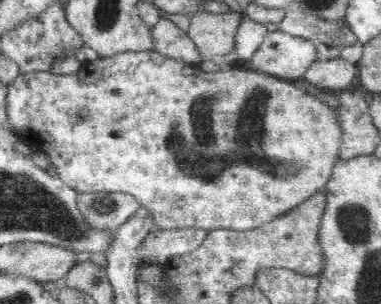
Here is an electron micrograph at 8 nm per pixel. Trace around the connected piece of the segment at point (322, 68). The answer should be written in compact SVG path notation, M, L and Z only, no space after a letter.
M343 58L333 60L318 60L310 65L303 79L324 91L345 91L351 87L355 79L357 65L347 62Z

